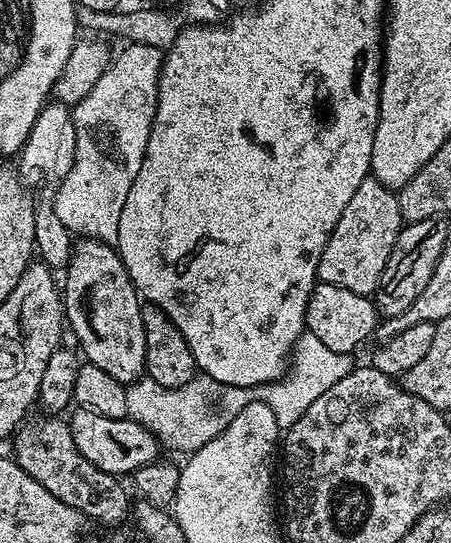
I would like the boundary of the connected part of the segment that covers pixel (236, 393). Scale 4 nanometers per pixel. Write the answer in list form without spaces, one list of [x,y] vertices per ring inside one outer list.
[[[306,331],[297,341],[297,348],[291,354],[291,368],[285,376],[280,381],[270,381],[269,384],[260,386],[256,393],[253,389],[220,385],[204,375],[194,377],[191,383],[178,389],[168,389],[145,375],[127,388],[127,417],[130,421],[147,427],[147,431],[154,433],[162,446],[170,445],[184,455],[190,455],[219,436],[227,428],[229,421],[255,397],[271,407],[281,427],[294,425],[303,411],[307,411],[307,407],[311,407],[311,403],[315,403],[315,399],[323,395],[323,391],[335,387],[335,383],[339,383],[343,375],[355,368],[353,360],[350,354],[330,351],[320,339],[315,339],[315,335]]]

